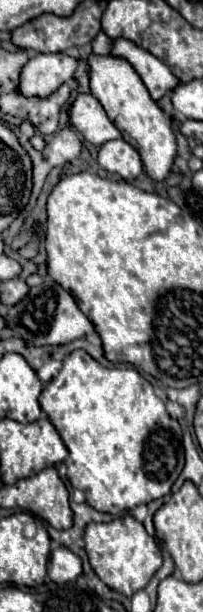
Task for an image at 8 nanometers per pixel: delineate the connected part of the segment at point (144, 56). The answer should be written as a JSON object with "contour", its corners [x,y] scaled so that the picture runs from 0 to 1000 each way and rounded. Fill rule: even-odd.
{"contour":[[[621,62],[552,65],[542,92],[631,98],[759,163],[788,163],[808,154],[837,154],[837,147],[857,147],[857,141],[877,137],[877,127],[857,127],[837,111],[798,98],[759,95],[739,85],[700,82],[650,65]]]}

